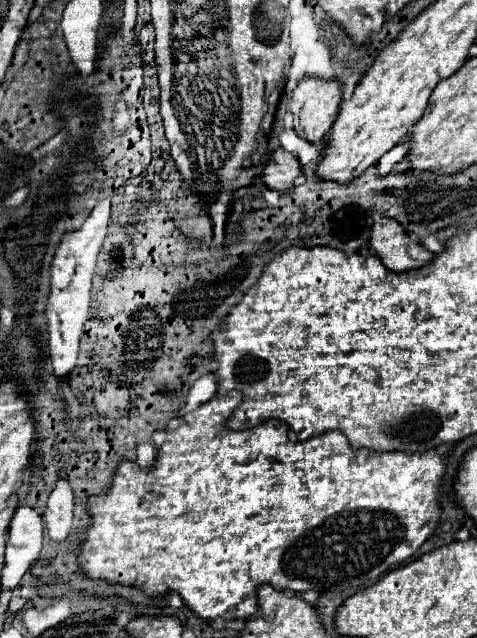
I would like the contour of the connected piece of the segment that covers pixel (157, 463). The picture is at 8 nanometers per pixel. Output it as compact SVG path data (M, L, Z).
M228 392L224 396L214 396L200 408L186 412L182 422L176 430L168 430L166 440L156 448L156 458L148 468L142 468L138 462L122 460L116 468L116 474L104 494L88 498L88 514L90 526L86 538L78 550L78 568L86 578L108 582L108 584L122 584L140 588L148 598L166 598L168 592L176 592L186 606L204 620L212 618L238 618L246 620L256 612L256 588L260 584L270 584L276 590L292 590L292 592L344 592L352 594L354 590L378 582L386 572L390 572L400 562L414 556L414 552L428 540L434 532L438 516L440 516L440 482L444 476L444 456L436 454L434 450L418 452L418 454L404 454L404 452L374 452L368 448L352 450L348 440L342 432L324 432L320 436L308 438L306 442L292 442L290 430L280 420L262 422L258 428L232 432L226 430L224 424L236 404L242 400L240 392Z

